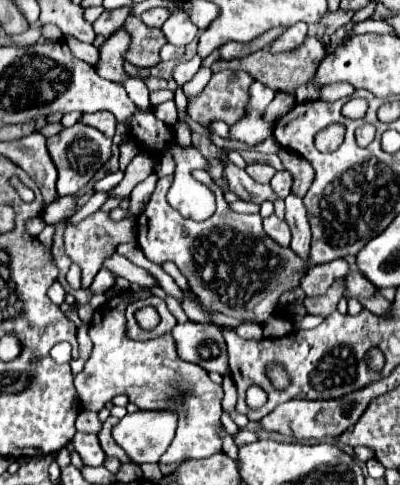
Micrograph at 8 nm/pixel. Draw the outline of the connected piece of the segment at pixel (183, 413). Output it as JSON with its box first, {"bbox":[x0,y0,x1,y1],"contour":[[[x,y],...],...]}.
{"bbox":[74,290,224,464],"contour":[[[128,290],[126,294],[114,296],[110,298],[110,302],[94,310],[92,322],[88,326],[94,350],[84,370],[74,378],[82,406],[86,410],[98,412],[110,398],[126,394],[130,402],[142,410],[174,408],[178,412],[177,429],[170,448],[160,460],[162,464],[180,464],[188,458],[208,458],[212,454],[222,452],[222,438],[220,438],[220,428],[222,428],[220,402],[224,396],[222,386],[214,384],[204,368],[178,358],[174,348],[174,338],[170,332],[146,342],[130,340],[124,332],[122,296],[152,296],[152,292]]]}

